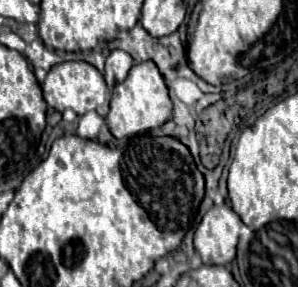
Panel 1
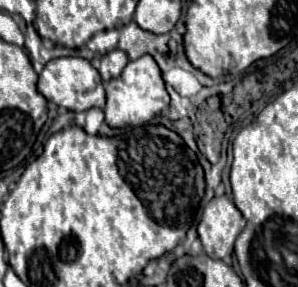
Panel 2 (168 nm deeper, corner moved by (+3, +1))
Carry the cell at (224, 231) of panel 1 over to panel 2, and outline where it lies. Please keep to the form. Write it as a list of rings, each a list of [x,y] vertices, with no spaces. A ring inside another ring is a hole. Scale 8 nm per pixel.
[[[213,197],[205,205],[197,233],[209,257],[225,259],[233,253],[233,243],[243,229],[245,219],[233,201],[227,197]]]

